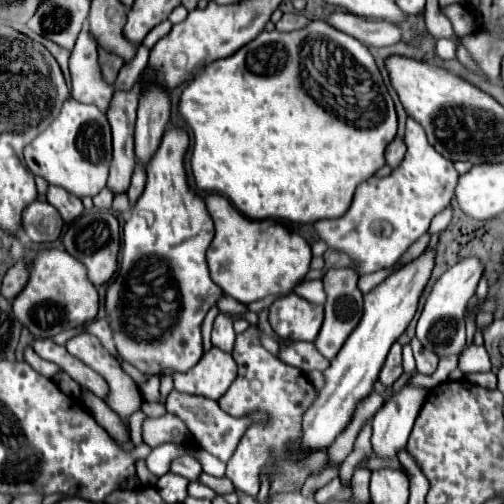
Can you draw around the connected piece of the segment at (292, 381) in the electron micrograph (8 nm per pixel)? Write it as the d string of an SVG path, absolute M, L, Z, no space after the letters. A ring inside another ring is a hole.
M250 326L246 332L236 336L234 344L234 360L238 364L238 378L228 388L222 398L222 410L232 416L244 416L254 410L266 410L272 418L266 426L250 426L246 434L240 438L231 459L226 465L226 476L229 477L236 489L252 498L258 496L260 489L260 470L268 464L268 450L274 450L274 458L286 450L284 446L292 440L302 437L302 412L314 402L316 388L308 382L302 370L280 362L274 354L270 354L256 336L258 328ZM304 400L304 410L302 410Z

